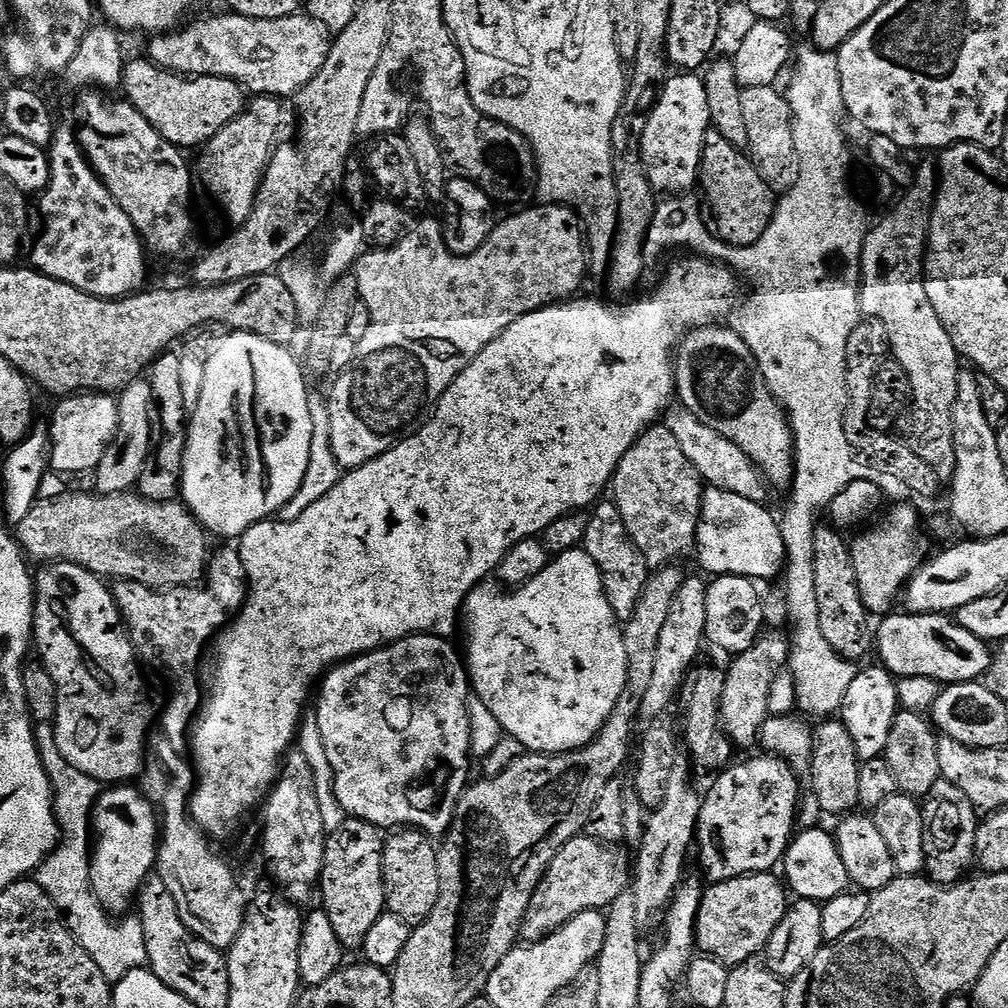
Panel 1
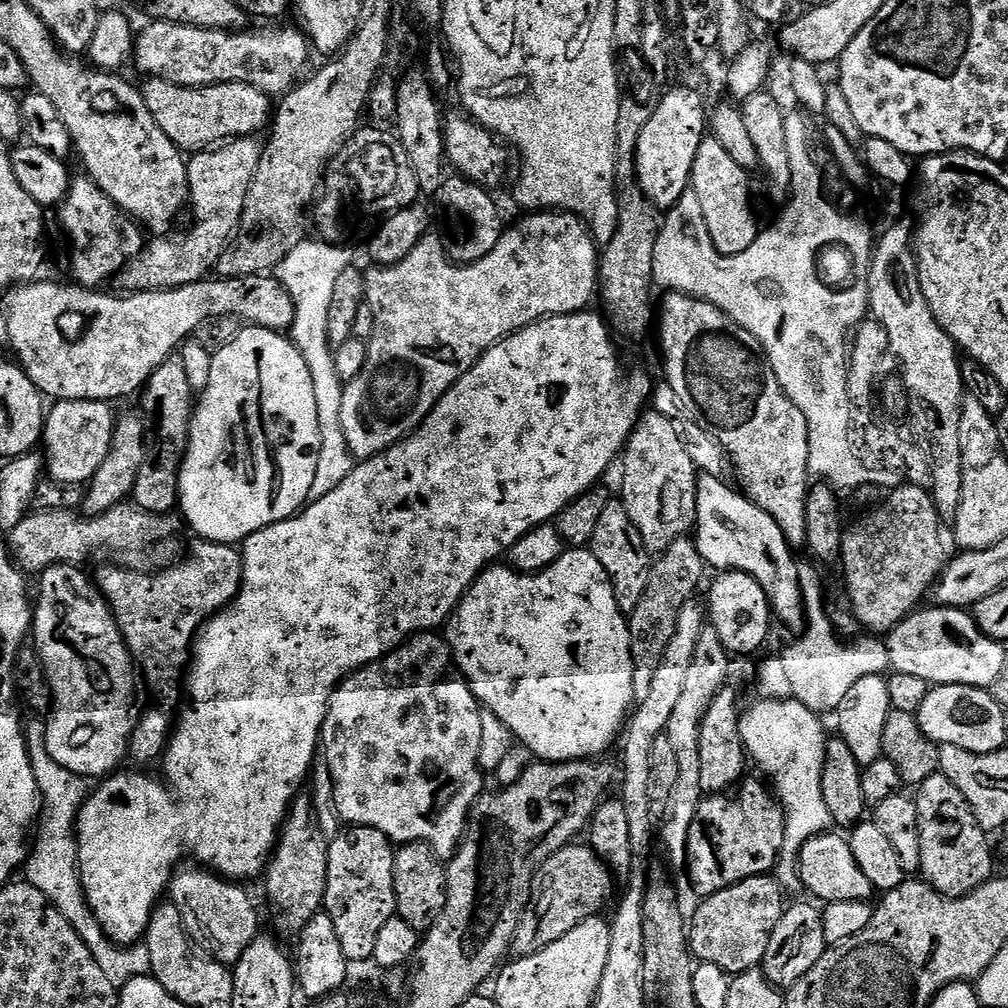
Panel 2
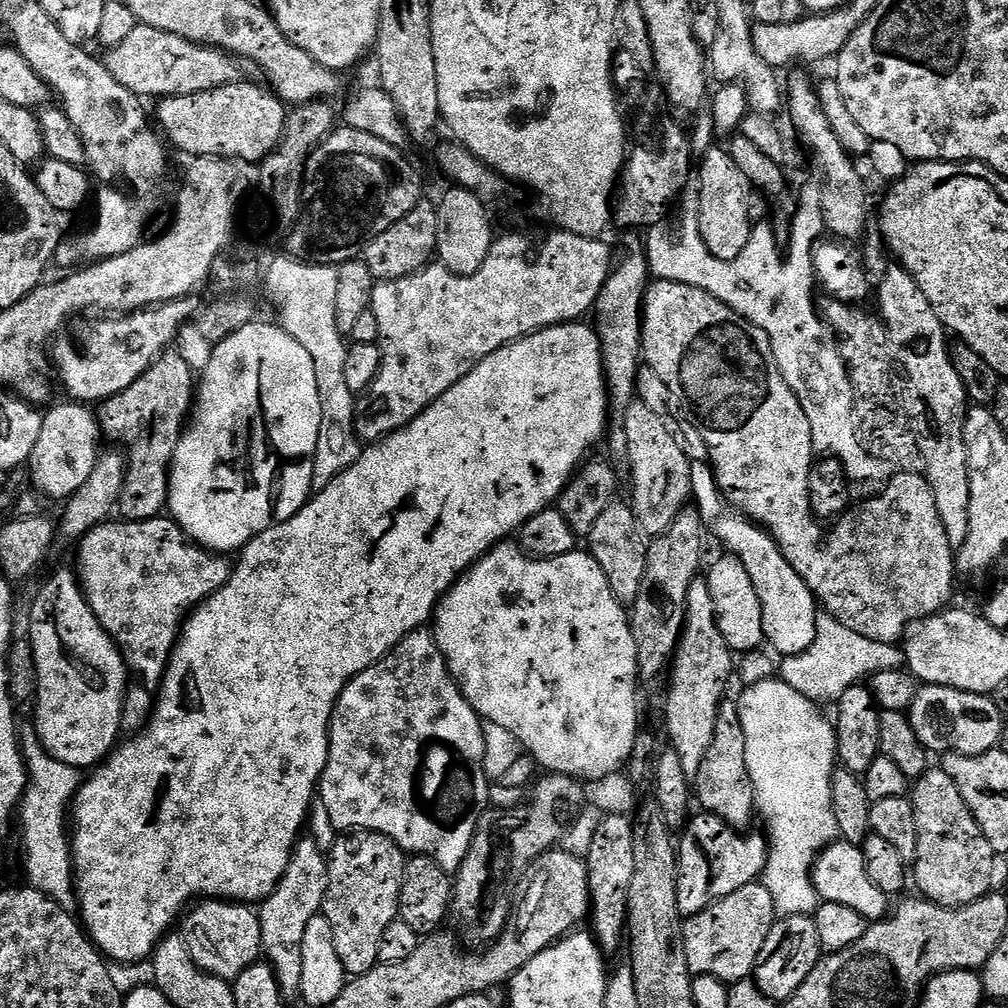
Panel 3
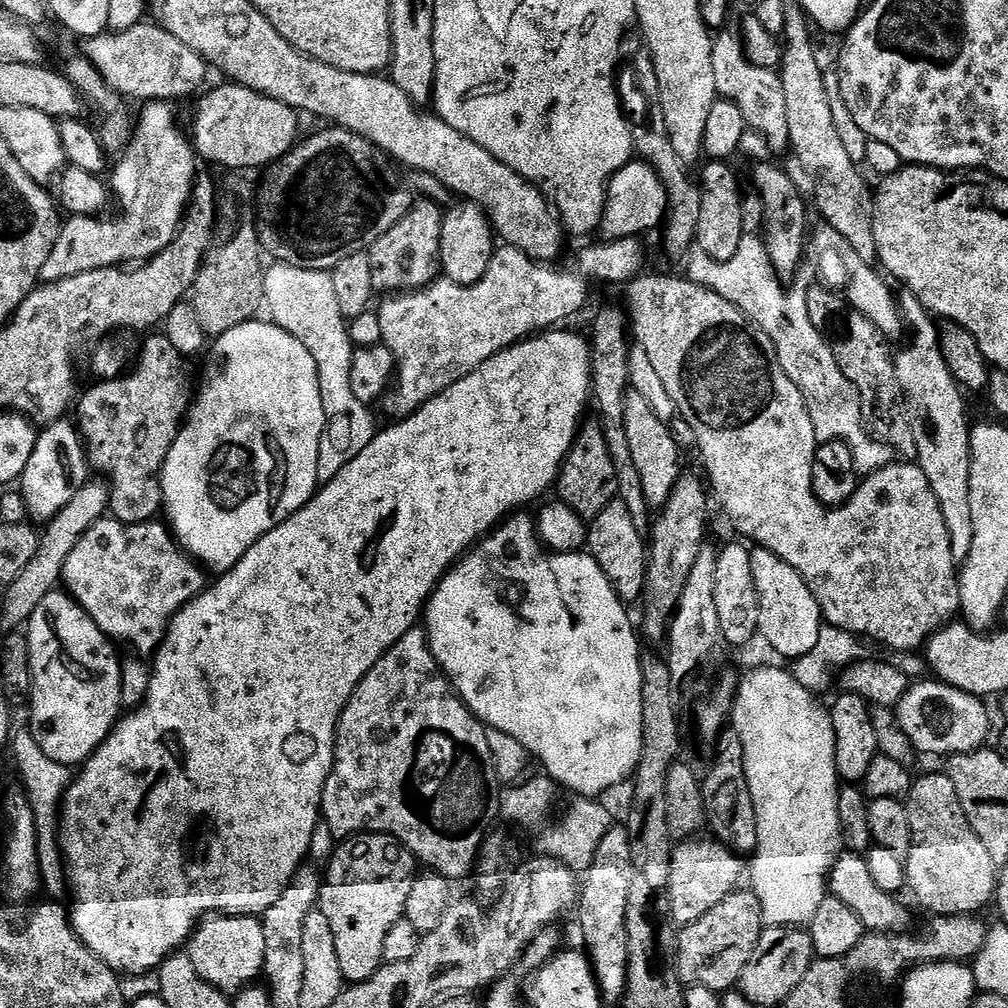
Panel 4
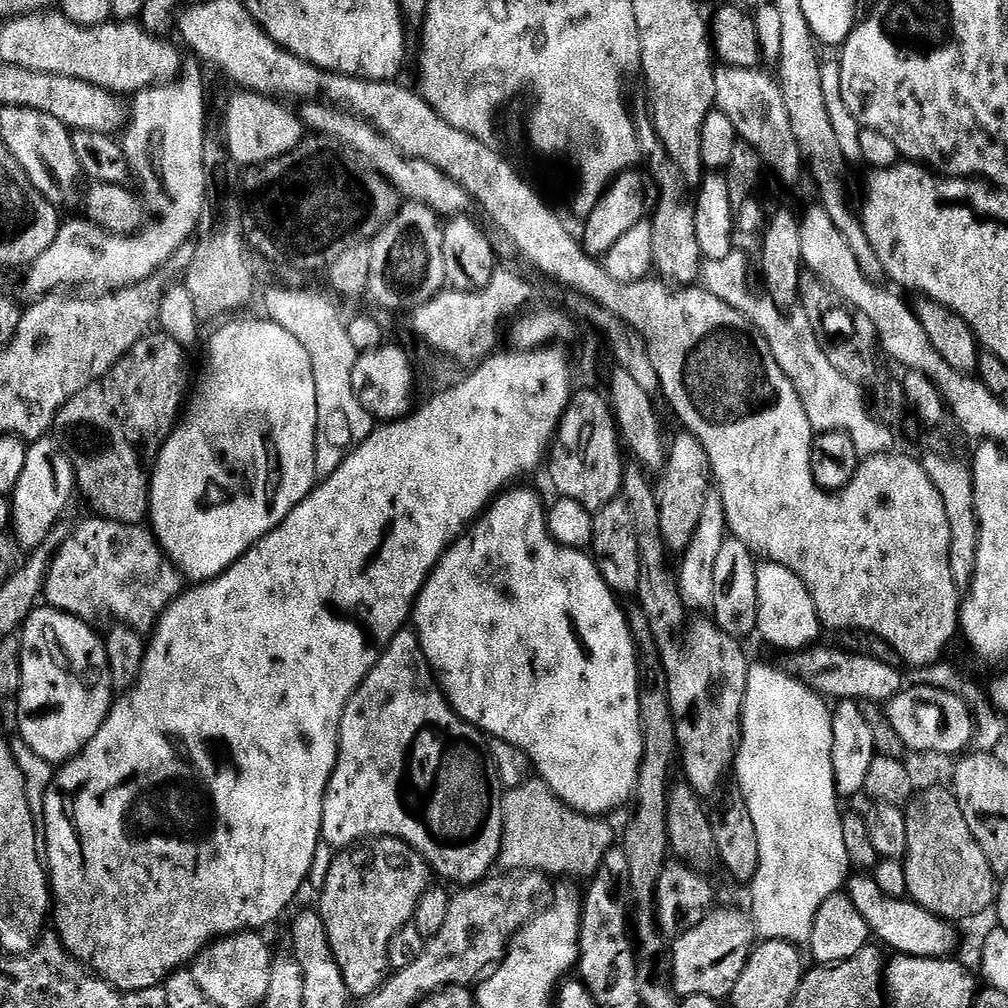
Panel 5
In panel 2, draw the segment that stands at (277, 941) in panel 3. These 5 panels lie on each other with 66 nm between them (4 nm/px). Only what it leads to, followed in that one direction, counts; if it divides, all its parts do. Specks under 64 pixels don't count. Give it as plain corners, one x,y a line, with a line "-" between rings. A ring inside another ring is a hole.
305,794
297,795
293,800
284,824
280,828
280,839
276,850
268,861
268,900
276,907
277,933
285,932
292,938
299,937
300,932
322,911
326,894
326,874
328,873
329,833
324,833
320,825
320,816
312,805
312,800

